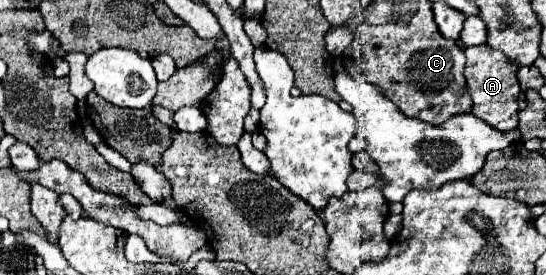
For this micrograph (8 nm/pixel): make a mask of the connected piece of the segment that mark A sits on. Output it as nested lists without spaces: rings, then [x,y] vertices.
[[[478,45],[478,47],[468,47],[464,49],[466,53],[466,69],[464,77],[468,83],[468,93],[474,101],[472,115],[484,119],[488,125],[496,127],[498,131],[512,131],[518,127],[518,111],[520,111],[520,85],[516,79],[518,65],[512,65],[504,57],[504,53],[496,49],[488,49],[488,45]]]

